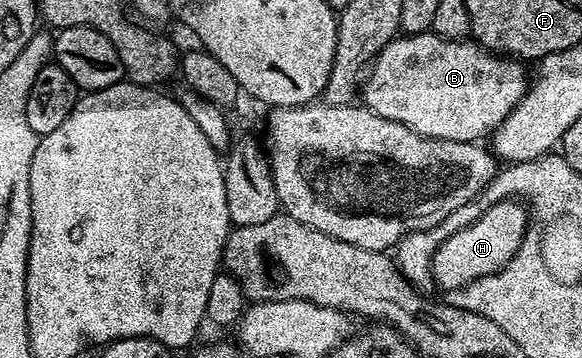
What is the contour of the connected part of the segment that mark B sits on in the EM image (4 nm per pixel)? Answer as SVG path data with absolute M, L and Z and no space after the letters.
M431 31L400 35L382 47L367 70L362 81L362 105L371 113L382 115L382 119L402 123L423 137L479 142L495 133L506 115L510 115L510 111L514 111L514 107L524 98L530 81L526 73L524 77L524 69L520 65L523 64L519 60L483 49L472 39L447 41Z

